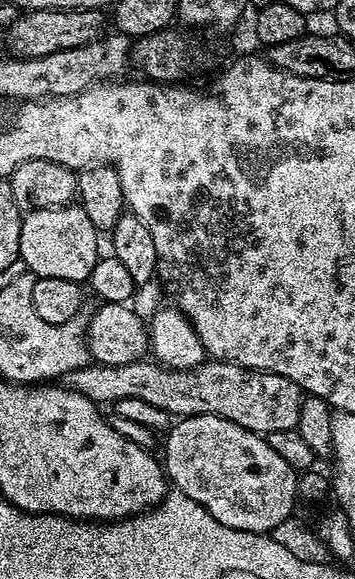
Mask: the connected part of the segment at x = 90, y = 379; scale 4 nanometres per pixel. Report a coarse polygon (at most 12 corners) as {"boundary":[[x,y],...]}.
{"boundary":[[213,358],[91,362],[68,387],[99,406],[144,398],[174,418],[297,429],[302,387]]}

